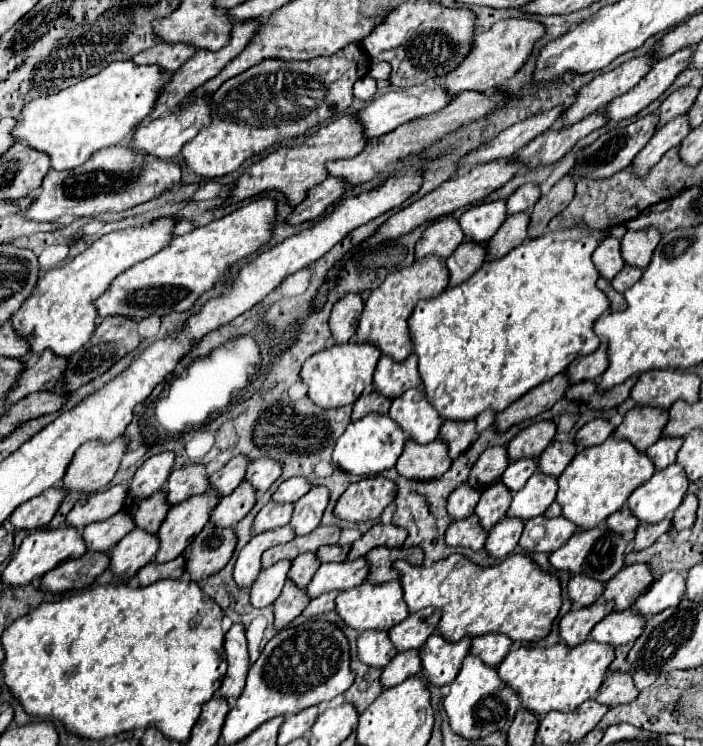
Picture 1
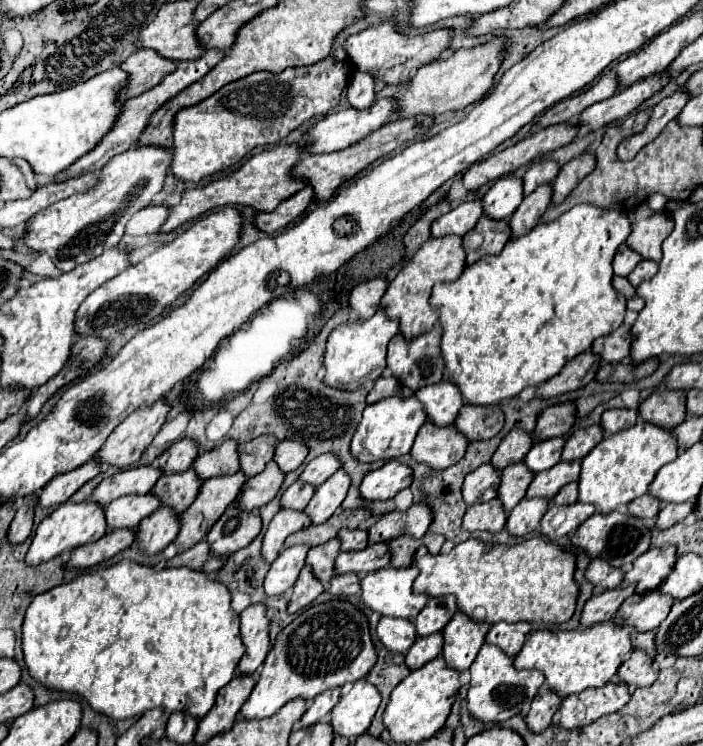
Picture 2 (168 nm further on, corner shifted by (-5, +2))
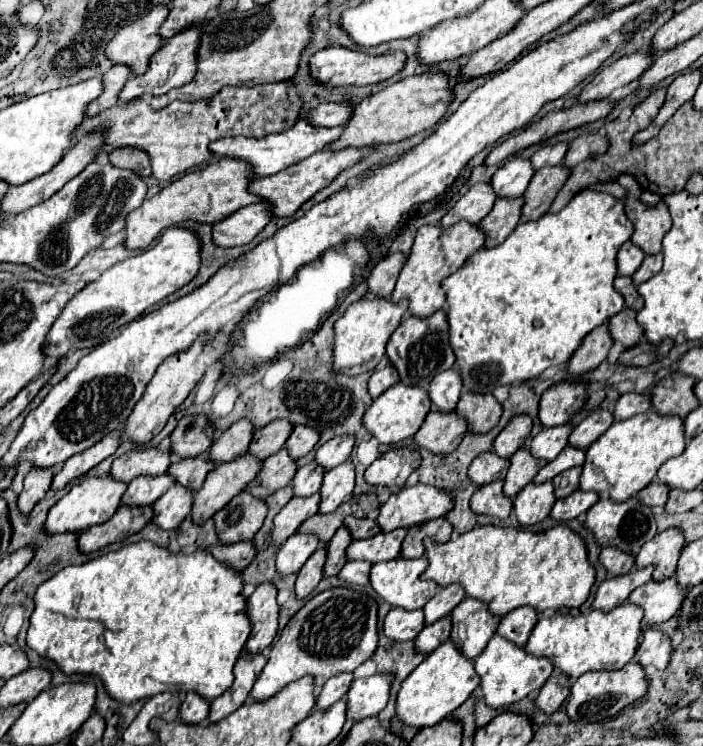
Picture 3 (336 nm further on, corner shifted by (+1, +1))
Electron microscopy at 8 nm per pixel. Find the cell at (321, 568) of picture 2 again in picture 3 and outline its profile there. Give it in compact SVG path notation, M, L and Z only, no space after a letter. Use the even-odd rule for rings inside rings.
M338 529L336 535L326 543L326 563L324 563L324 577L332 577L336 575L344 563L346 563L346 557L344 557L344 549L350 545L352 537L346 529Z

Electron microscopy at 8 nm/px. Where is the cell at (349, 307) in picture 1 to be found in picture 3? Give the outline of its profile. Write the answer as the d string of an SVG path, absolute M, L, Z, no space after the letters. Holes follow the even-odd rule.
M392 253L386 259L382 259L372 269L372 273L370 273L368 281L366 281L370 295L380 297L380 299L382 297L388 299L392 289L394 289L394 285L396 285L396 279L398 279L398 273L400 273L404 261L406 261L406 257L402 253Z

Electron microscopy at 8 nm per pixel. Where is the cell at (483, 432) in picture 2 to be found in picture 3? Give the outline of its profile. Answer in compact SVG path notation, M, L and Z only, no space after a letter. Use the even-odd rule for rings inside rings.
M462 393L456 413L466 419L470 433L488 433L500 421L502 405L490 393Z

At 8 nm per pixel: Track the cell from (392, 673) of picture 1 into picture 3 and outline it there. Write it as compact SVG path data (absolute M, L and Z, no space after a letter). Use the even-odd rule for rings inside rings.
M450 615L442 617L442 619L436 621L434 625L424 627L424 629L418 633L418 637L414 639L416 653L430 655L438 645L446 643L448 637L450 637Z

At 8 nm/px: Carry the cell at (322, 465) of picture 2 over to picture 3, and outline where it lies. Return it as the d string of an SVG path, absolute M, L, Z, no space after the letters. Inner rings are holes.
M336 437L328 443L324 443L316 451L316 465L320 465L324 471L330 471L344 463L350 457L350 451L354 447L354 437Z

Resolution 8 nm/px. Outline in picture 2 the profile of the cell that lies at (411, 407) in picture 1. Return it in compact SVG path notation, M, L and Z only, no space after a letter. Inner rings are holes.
M440 380L438 384L420 388L416 392L418 400L422 400L426 416L436 426L452 426L464 400L458 392L456 384L450 384L450 380Z

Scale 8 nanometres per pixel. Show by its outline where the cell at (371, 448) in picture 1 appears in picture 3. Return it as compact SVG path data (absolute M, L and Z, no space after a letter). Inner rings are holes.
M398 383L372 401L372 405L366 409L366 413L362 417L362 425L366 431L372 433L372 437L378 439L378 443L394 445L394 443L400 443L400 441L412 437L420 429L428 411L430 411L430 397L424 389L416 389L416 387Z

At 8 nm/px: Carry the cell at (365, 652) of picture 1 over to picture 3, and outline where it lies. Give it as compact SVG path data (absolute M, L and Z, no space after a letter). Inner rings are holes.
M392 609L384 619L384 635L392 641L412 641L424 629L422 609Z

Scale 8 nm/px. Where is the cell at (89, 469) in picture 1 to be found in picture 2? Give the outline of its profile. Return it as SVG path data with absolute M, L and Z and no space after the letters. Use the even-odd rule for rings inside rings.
M162 396L158 404L152 404L150 408L138 408L138 412L130 414L98 450L96 456L102 466L128 468L136 464L142 452L152 444L154 436L160 432L170 408L172 406L168 404L168 398Z

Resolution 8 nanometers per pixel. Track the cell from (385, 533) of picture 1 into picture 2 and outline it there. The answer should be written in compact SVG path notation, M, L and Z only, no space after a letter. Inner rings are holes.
M416 502L408 510L392 510L384 514L368 532L370 532L370 544L392 540L402 534L412 534L414 538L422 538L430 526L430 508L426 504Z

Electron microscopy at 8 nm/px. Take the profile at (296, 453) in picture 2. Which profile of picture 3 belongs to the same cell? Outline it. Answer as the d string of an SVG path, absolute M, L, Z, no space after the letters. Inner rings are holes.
M298 425L292 431L292 435L288 437L288 441L286 441L284 447L286 447L286 451L288 451L288 455L292 459L300 459L300 457L304 457L306 453L310 453L314 449L314 445L316 445L318 439L320 437L316 437L316 431L314 429L308 429L304 425Z

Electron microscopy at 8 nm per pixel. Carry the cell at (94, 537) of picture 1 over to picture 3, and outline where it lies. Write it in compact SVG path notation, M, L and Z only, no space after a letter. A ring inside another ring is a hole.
M166 473L160 475L160 477L138 477L138 479L134 479L128 485L120 505L126 505L126 507L134 507L134 505L136 507L146 507L146 505L152 505L172 485L174 485L174 481Z

